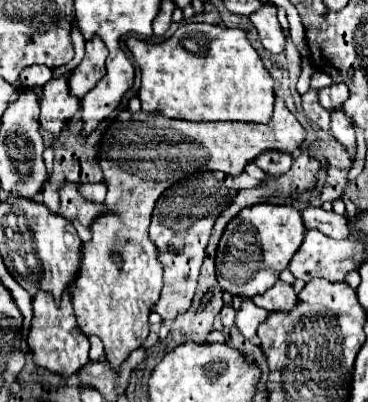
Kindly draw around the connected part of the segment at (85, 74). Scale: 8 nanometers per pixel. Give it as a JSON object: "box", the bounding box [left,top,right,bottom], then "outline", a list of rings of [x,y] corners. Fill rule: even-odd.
{"box":[69,39,107,99],"outline":[[[91,39],[85,45],[83,61],[69,77],[69,93],[81,99],[87,91],[91,91],[97,85],[97,81],[105,75],[105,59],[107,59],[107,49],[101,43],[101,39]]]}

